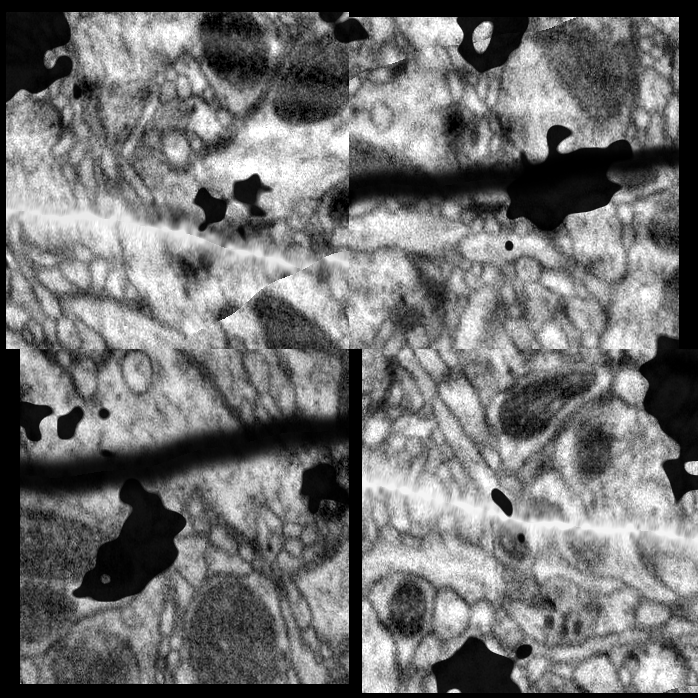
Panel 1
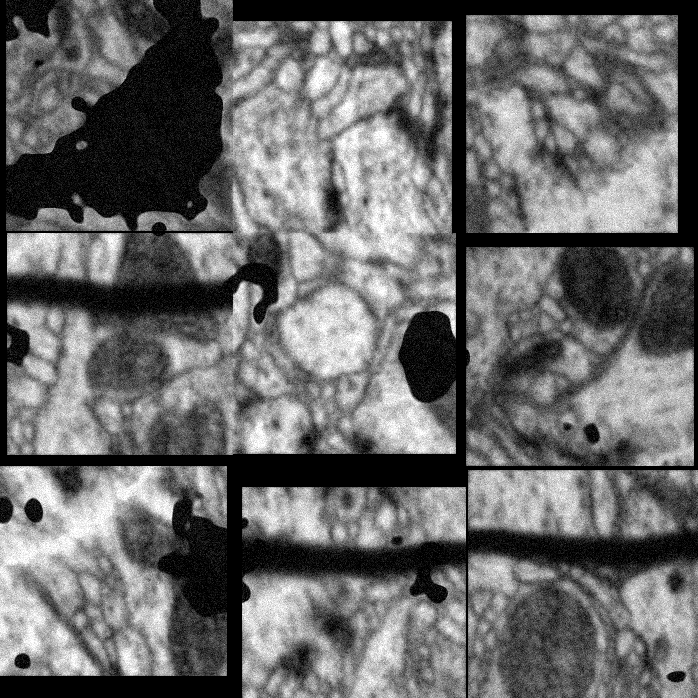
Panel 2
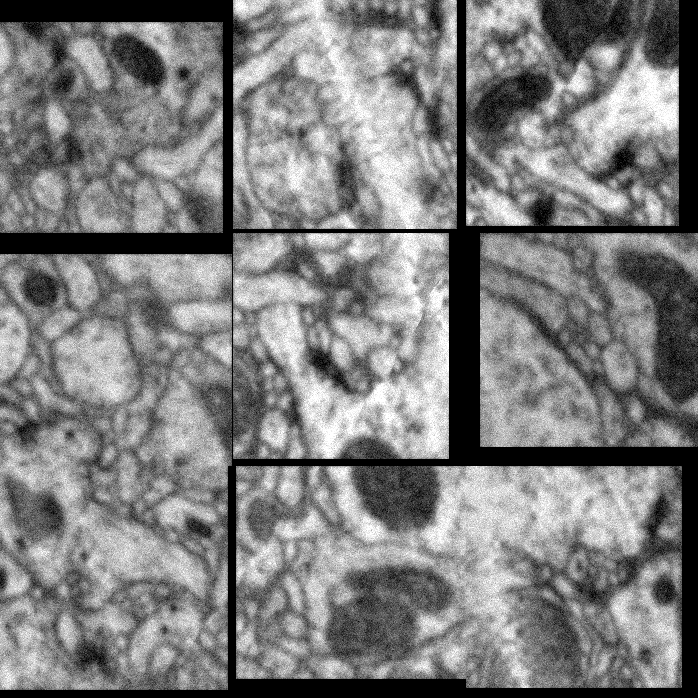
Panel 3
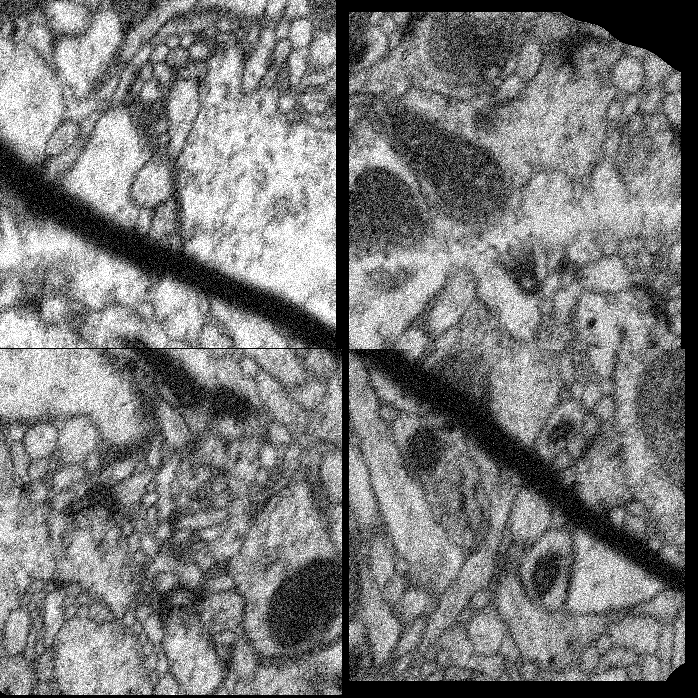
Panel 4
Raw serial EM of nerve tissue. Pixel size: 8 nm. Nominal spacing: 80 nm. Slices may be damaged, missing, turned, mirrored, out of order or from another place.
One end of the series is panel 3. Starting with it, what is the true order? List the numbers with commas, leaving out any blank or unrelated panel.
3, 2, 1, 4

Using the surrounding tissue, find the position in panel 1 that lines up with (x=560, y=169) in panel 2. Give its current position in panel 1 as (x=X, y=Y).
(x=61, y=376)

